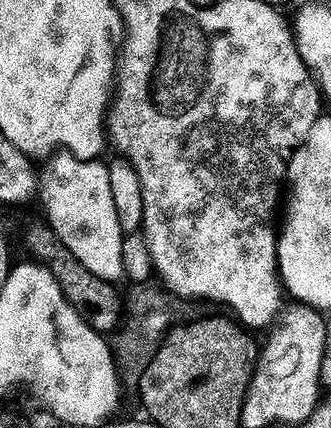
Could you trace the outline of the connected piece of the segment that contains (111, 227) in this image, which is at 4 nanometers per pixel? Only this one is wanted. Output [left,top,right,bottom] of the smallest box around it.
[39,151,125,282]

